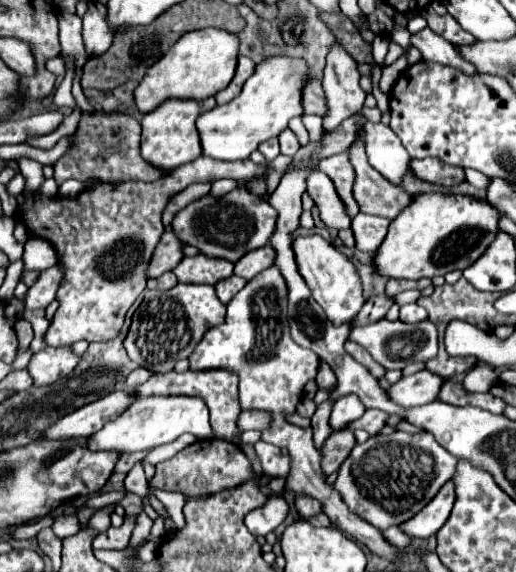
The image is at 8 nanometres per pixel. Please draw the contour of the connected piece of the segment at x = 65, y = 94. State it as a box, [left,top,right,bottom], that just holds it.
[55,58,75,108]

